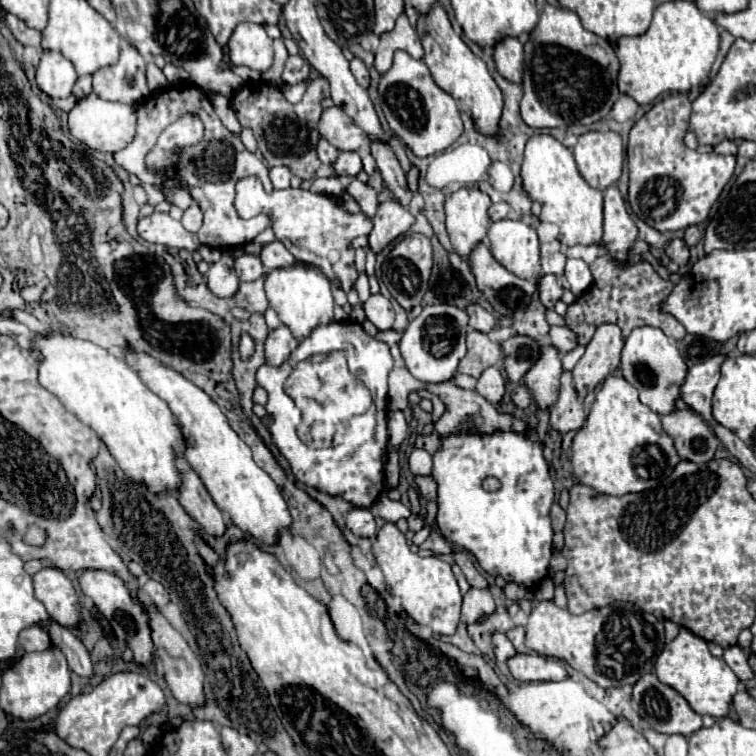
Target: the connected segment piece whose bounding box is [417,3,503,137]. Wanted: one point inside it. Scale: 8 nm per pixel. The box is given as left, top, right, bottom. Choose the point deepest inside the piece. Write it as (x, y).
(455, 68)

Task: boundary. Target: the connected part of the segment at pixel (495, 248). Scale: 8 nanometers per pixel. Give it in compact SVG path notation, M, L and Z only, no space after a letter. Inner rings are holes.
M501 219L487 231L493 257L521 279L533 279L539 271L539 239L537 231L523 223Z

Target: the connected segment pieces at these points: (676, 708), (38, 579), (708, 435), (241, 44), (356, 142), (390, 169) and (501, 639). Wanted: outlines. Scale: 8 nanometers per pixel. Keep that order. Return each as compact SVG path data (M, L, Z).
M653 673L649 675L643 675L635 687L633 687L633 703L639 711L639 715L643 717L643 721L647 723L647 727L655 729L657 733L663 733L663 735L691 735L695 733L697 729L701 729L701 715L697 715L689 703L675 691L671 689L669 685L663 685Z
M43 567L33 575L35 597L45 605L51 619L63 627L75 627L79 617L79 603L71 581L57 567Z
M675 411L661 417L663 431L673 439L681 459L693 463L707 463L713 459L719 439L713 429L693 411Z
M239 23L229 39L229 59L257 73L265 73L273 65L273 41L263 25Z
M329 107L323 111L319 133L339 151L357 151L367 141L361 127L341 107Z
M371 141L371 155L377 163L377 169L381 171L381 177L385 185L393 191L397 201L401 205L407 205L411 201L411 191L407 187L405 173L387 141Z
M497 633L495 635L495 647L493 647L493 651L495 651L497 661L507 661L511 655L517 653L515 647L511 645L511 641L503 633Z

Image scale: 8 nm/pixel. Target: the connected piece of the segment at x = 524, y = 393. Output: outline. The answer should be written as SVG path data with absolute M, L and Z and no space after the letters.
M517 385L515 391L511 393L511 401L513 401L515 407L519 407L519 409L527 409L527 407L531 405L531 395L529 395L527 387L525 387L525 385Z

